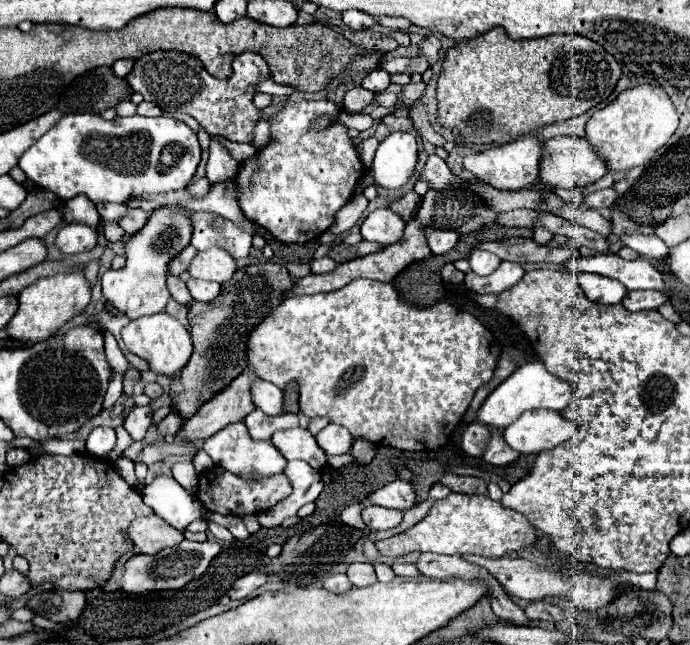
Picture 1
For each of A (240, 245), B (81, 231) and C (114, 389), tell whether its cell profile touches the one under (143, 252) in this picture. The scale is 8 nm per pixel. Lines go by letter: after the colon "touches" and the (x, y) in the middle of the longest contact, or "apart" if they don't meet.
A: touches (191, 227)
B: apart
C: apart

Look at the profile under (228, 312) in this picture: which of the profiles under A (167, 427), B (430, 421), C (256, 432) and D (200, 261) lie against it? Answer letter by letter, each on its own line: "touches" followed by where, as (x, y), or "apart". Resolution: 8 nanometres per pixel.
A: touches (177, 414)
B: touches (255, 327)
C: apart
D: touches (230, 279)

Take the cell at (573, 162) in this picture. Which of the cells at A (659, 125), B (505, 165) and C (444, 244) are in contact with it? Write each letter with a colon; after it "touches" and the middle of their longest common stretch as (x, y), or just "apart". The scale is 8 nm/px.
A: touches (598, 153)
B: touches (541, 160)
C: apart

